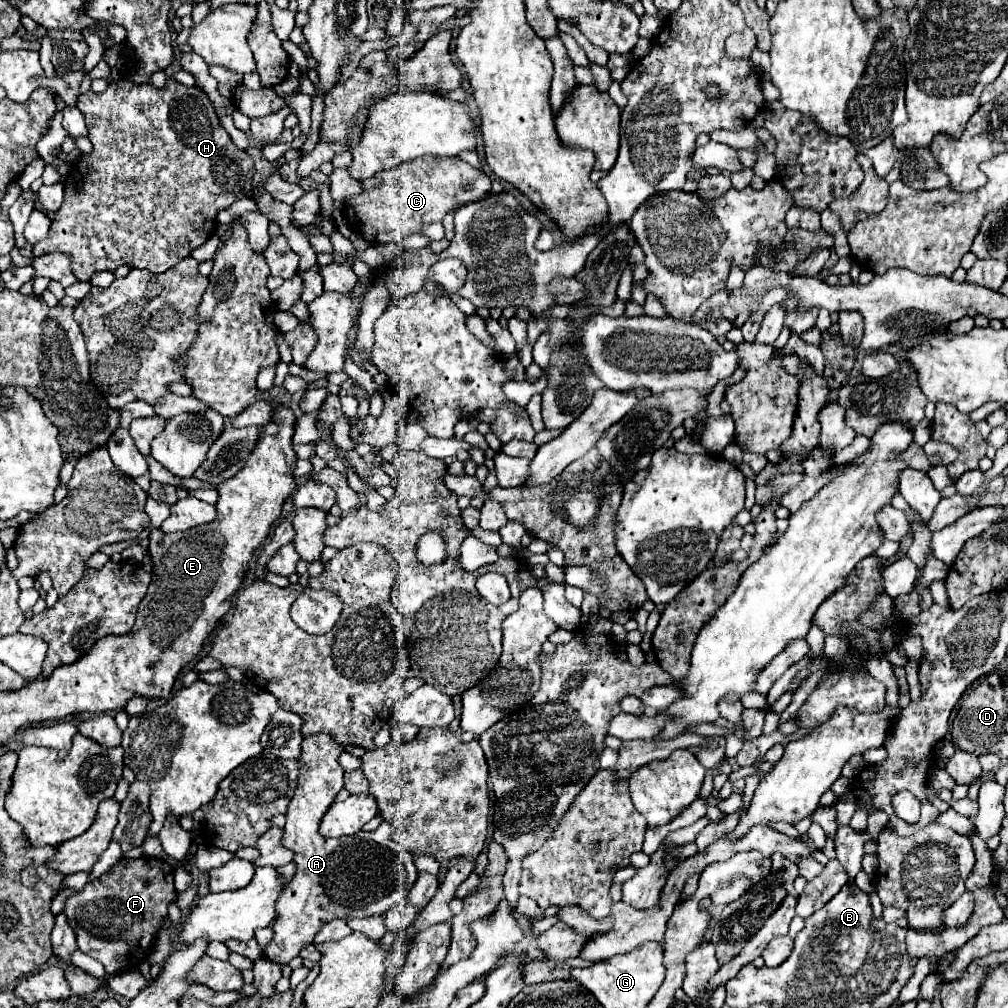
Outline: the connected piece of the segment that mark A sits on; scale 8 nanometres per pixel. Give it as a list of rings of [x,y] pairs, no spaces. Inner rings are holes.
[[[314,733],[302,741],[302,753],[298,757],[302,765],[298,787],[288,805],[282,835],[282,845],[294,851],[292,861],[296,863],[296,873],[282,891],[282,897],[278,897],[274,937],[264,947],[264,955],[280,965],[286,965],[300,953],[302,947],[310,945],[326,921],[338,917],[352,919],[384,915],[394,905],[406,901],[418,877],[414,857],[392,841],[394,827],[390,827],[386,821],[380,823],[380,827],[372,833],[360,831],[350,837],[326,839],[318,833],[320,819],[344,785],[344,769],[338,763],[340,753],[342,745],[336,743],[328,733]],[[344,903],[348,903],[348,907]]]

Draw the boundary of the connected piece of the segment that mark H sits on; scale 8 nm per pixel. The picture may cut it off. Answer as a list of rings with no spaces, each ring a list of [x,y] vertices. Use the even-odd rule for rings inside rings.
[[[120,79],[118,83],[110,83],[108,89],[104,93],[92,93],[88,91],[86,95],[78,97],[76,107],[84,113],[86,117],[86,127],[88,127],[88,139],[92,141],[92,151],[88,155],[82,155],[74,165],[72,171],[64,181],[64,203],[62,207],[56,211],[52,225],[50,225],[50,233],[44,241],[36,243],[32,247],[32,253],[36,255],[36,247],[38,253],[40,249],[46,251],[58,251],[62,255],[68,255],[70,261],[70,269],[74,269],[74,277],[78,281],[88,281],[92,273],[98,271],[114,271],[120,265],[130,265],[130,267],[138,267],[138,269],[146,269],[150,273],[164,273],[168,269],[172,269],[178,261],[186,259],[196,247],[204,245],[208,241],[208,237],[214,233],[216,229],[216,215],[222,209],[228,209],[236,199],[242,199],[250,189],[252,189],[252,175],[254,175],[254,163],[252,157],[238,149],[230,137],[226,135],[226,131],[220,127],[220,121],[214,113],[214,107],[208,99],[208,95],[198,89],[198,87],[184,87],[182,83],[168,79],[164,89],[156,89],[154,85],[136,85],[130,81]]]

